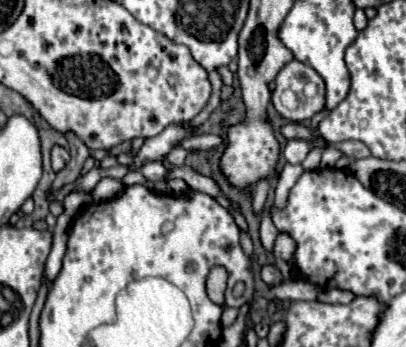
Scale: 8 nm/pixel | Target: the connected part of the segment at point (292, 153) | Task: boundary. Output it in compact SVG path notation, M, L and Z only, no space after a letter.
M290 140L284 148L284 156L290 164L300 164L312 148L314 148L314 144L308 140Z

